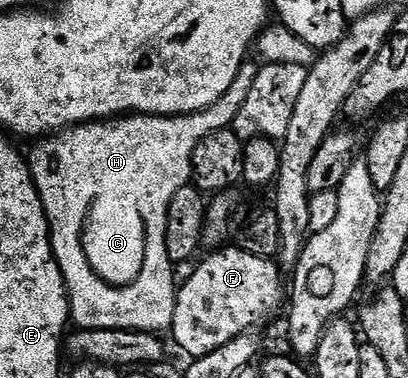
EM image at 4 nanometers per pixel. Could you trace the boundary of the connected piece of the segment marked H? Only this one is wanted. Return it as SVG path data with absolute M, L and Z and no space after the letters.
M247 62L242 65L240 74L236 74L236 82L232 82L232 86L228 88L228 94L224 94L224 98L220 98L220 102L216 102L212 106L208 106L202 112L193 112L187 116L140 116L137 114L127 114L121 118L111 118L105 122L91 122L89 124L80 124L73 128L65 129L57 134L51 134L41 141L42 144L35 150L31 156L28 156L30 166L30 175L34 178L34 185L38 188L38 193L42 200L96 200L92 204L86 206L86 210L96 210L98 212L106 212L104 218L100 220L108 220L108 218L116 218L116 212L120 210L120 202L124 202L124 210L132 216L138 214L140 218L146 217L146 223L150 227L150 246L148 246L148 256L150 262L146 264L145 280L147 285L142 290L136 290L139 293L138 302L118 302L118 312L112 312L112 316L92 316L92 328L130 328L133 332L152 332L162 334L162 331L169 329L174 323L174 302L176 299L176 280L174 284L175 265L171 264L170 259L166 257L166 215L168 214L168 206L172 194L176 194L176 190L187 187L191 183L192 173L190 163L192 162L192 154L196 150L196 146L204 138L208 138L208 134L218 132L222 128L230 128L233 125L236 114L240 114L240 106L244 106L244 98L248 98L248 94L252 90L252 82L256 82L256 74L259 65L253 62Z

